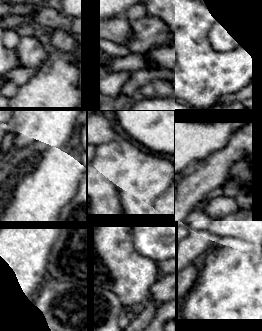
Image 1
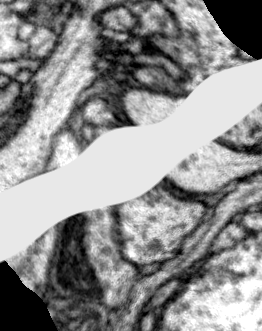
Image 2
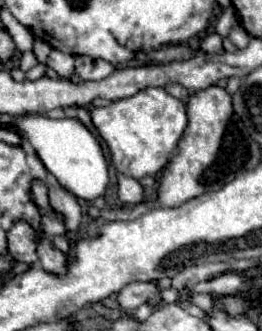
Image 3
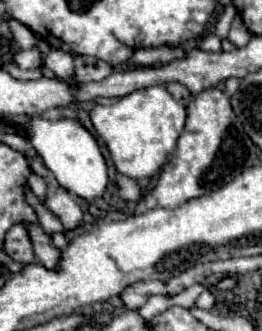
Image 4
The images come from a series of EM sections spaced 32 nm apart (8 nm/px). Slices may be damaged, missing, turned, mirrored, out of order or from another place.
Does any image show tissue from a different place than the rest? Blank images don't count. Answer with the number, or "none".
none

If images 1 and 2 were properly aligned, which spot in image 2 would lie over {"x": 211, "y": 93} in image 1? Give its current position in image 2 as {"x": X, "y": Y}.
{"x": 258, "y": 137}

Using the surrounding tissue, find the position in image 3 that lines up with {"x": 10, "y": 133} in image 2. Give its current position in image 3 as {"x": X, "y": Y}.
{"x": 211, "y": 243}

